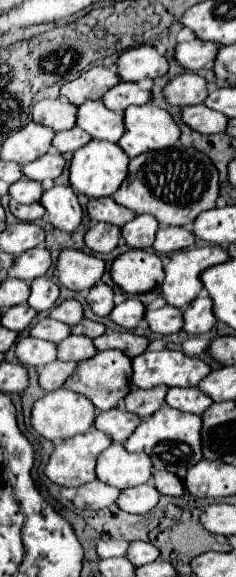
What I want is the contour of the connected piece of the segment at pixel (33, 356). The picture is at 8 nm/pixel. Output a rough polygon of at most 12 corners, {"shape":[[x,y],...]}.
{"shape":[[24,337],[16,345],[22,365],[44,367],[58,359],[56,343]]}

